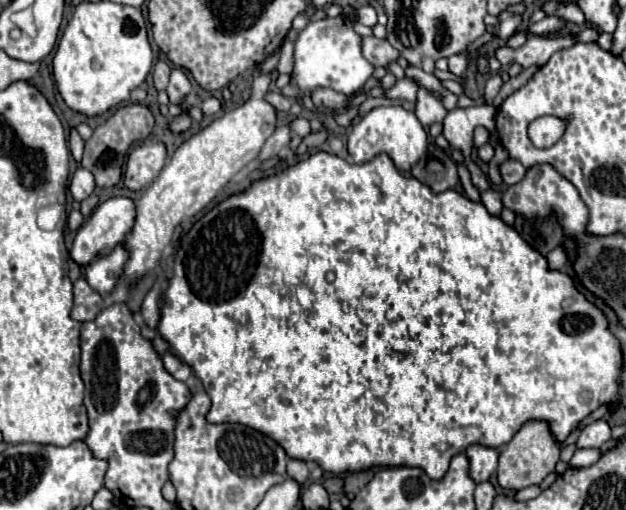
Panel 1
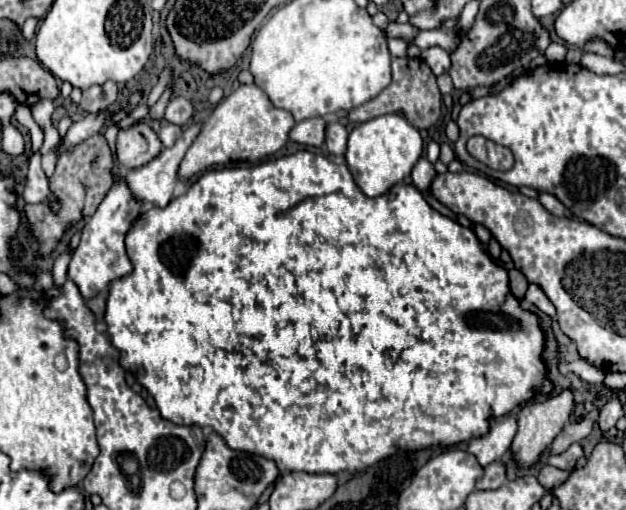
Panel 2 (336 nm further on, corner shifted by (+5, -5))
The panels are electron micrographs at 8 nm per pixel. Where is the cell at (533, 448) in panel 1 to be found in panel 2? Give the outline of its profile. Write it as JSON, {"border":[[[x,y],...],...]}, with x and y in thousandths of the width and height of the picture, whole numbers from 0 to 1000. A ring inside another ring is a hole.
{"border":[[[911,761],[898,765],[888,776],[875,776],[866,788],[840,788],[827,808],[827,851],[818,867],[818,890],[834,914],[847,914],[863,902],[866,886],[882,871],[888,851],[898,843],[898,835],[907,827],[911,812],[917,804],[917,773]]]}

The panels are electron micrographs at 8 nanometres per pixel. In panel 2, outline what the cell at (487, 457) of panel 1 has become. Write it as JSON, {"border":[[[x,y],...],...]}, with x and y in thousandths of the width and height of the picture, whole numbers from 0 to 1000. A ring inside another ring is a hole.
{"border":[[[812,812],[786,827],[783,843],[773,855],[764,855],[751,863],[748,882],[764,898],[770,914],[780,914],[783,906],[802,898],[802,890],[815,878],[824,851],[824,816]]]}

